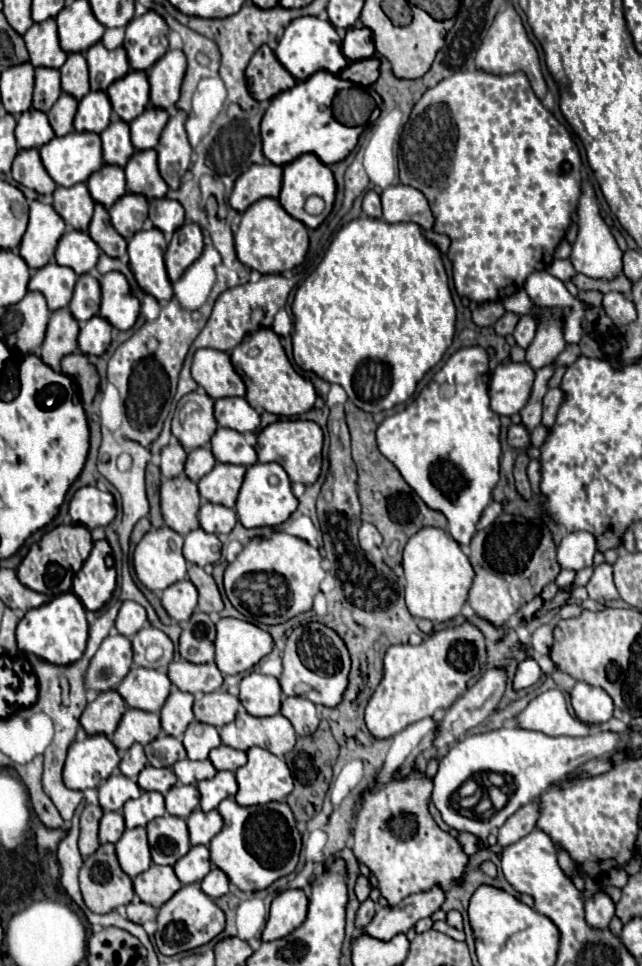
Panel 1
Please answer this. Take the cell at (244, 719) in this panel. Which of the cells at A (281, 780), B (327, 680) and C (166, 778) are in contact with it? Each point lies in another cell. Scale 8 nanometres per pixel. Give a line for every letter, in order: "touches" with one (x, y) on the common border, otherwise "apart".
A: touches (266, 749)
B: apart
C: apart

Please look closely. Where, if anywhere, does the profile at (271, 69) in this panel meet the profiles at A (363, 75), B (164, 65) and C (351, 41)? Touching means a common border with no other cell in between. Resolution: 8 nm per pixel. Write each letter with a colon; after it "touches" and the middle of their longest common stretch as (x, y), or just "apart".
A: apart
B: apart
C: apart

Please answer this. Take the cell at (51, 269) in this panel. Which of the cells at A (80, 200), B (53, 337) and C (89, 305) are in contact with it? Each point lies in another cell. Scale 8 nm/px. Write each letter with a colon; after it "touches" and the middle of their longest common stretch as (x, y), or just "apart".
A: apart
B: touches (59, 308)
C: touches (73, 290)

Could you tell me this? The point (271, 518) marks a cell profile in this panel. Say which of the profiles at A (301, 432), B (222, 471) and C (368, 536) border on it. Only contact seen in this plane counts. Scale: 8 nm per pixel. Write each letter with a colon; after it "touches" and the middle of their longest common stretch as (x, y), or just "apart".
A: touches (281, 467)
B: touches (240, 487)
C: apart

